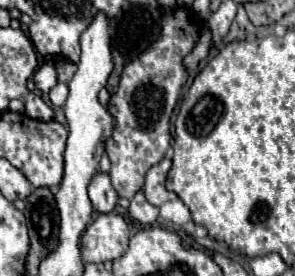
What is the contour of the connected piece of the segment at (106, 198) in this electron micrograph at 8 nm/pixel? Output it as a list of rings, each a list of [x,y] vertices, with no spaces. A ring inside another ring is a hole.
[[[98,172],[90,186],[88,186],[88,194],[90,194],[90,202],[92,202],[92,208],[98,212],[98,214],[108,214],[114,210],[116,202],[118,202],[118,194],[116,190],[112,188],[110,184],[110,178],[108,174],[102,174]]]

